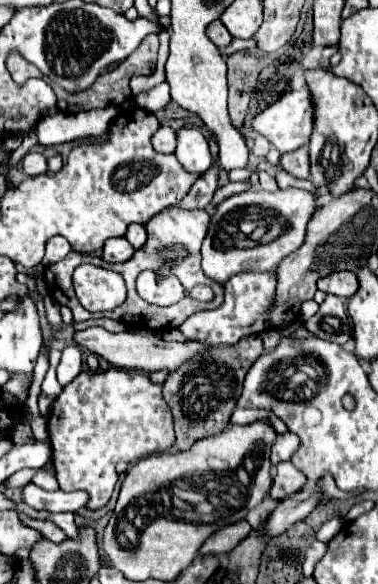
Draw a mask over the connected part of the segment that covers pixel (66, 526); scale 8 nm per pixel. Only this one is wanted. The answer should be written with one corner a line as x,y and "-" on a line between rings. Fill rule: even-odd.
24,502
16,504
16,507
19,512
30,516
34,519
39,520
51,520
57,526
59,526
66,534
68,538
76,538
78,534
78,528
75,524
74,514
71,512
63,512
63,513
52,513
48,511
36,511

